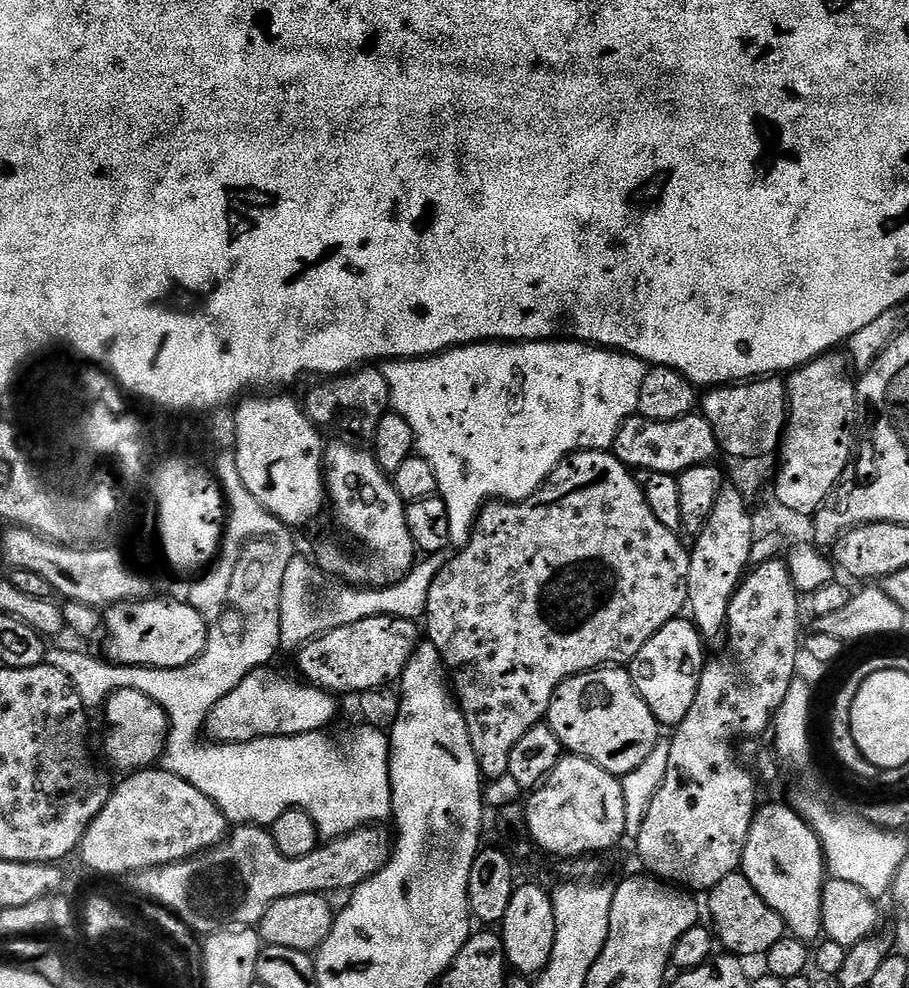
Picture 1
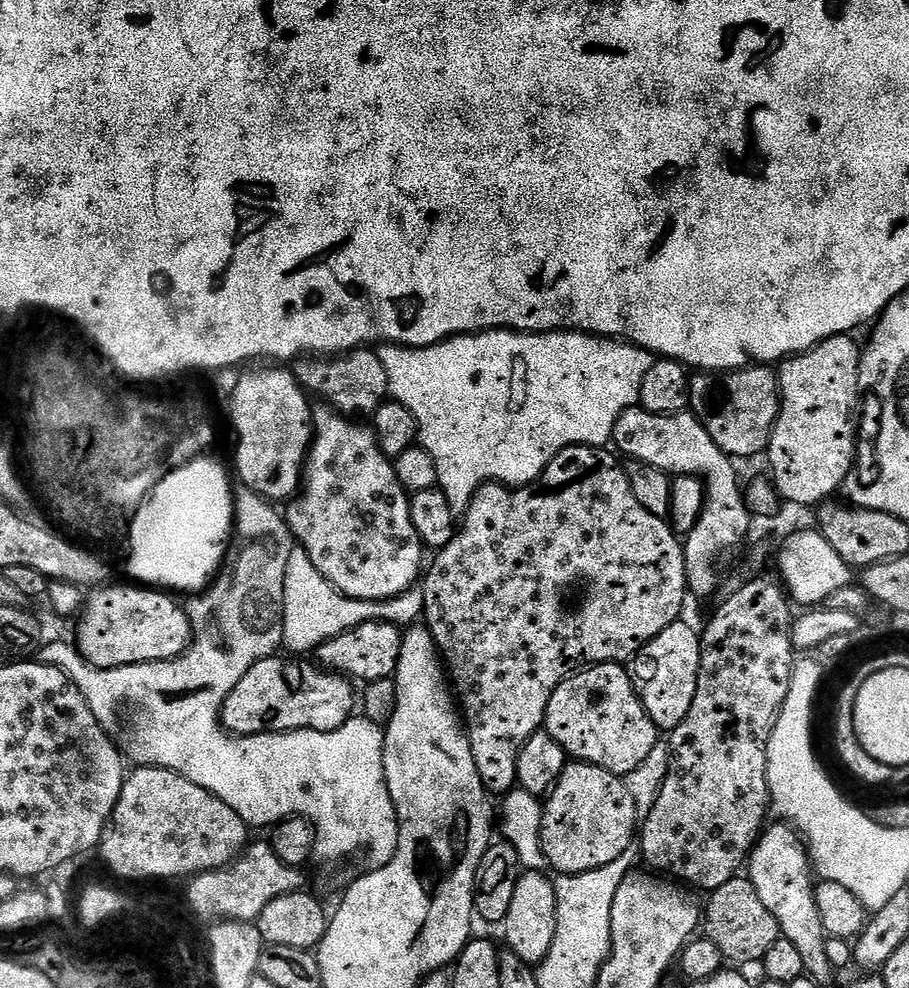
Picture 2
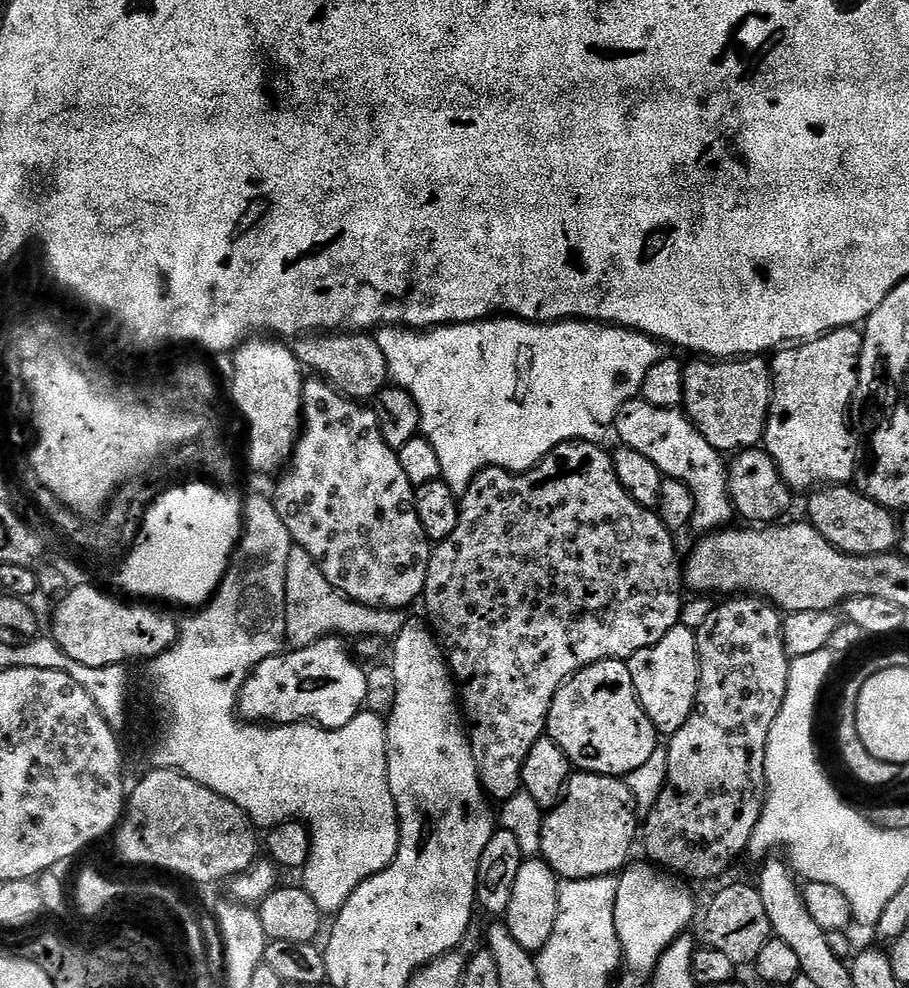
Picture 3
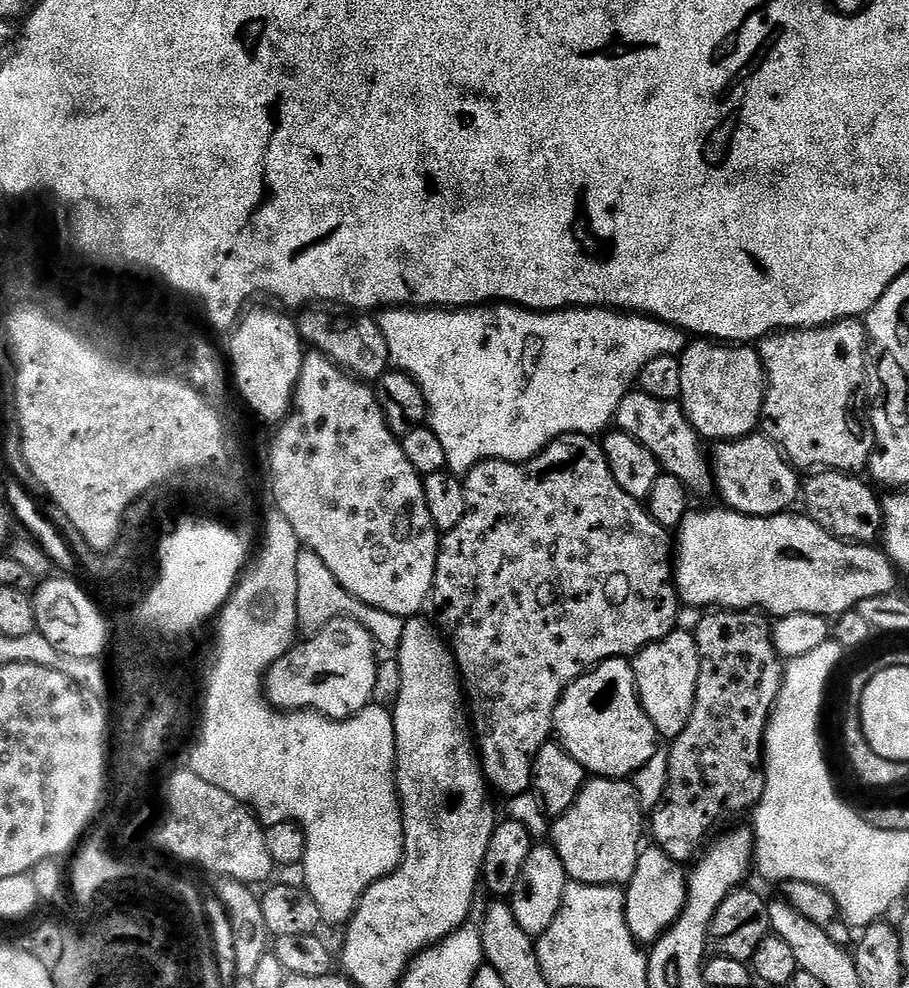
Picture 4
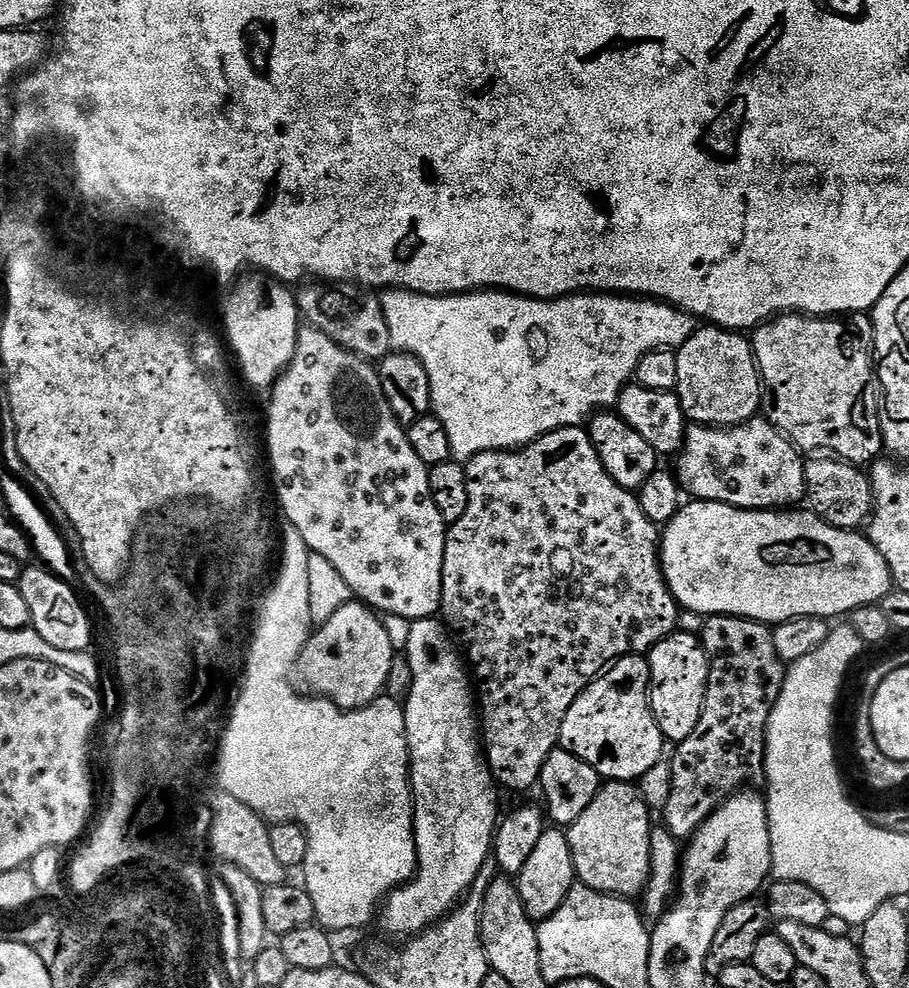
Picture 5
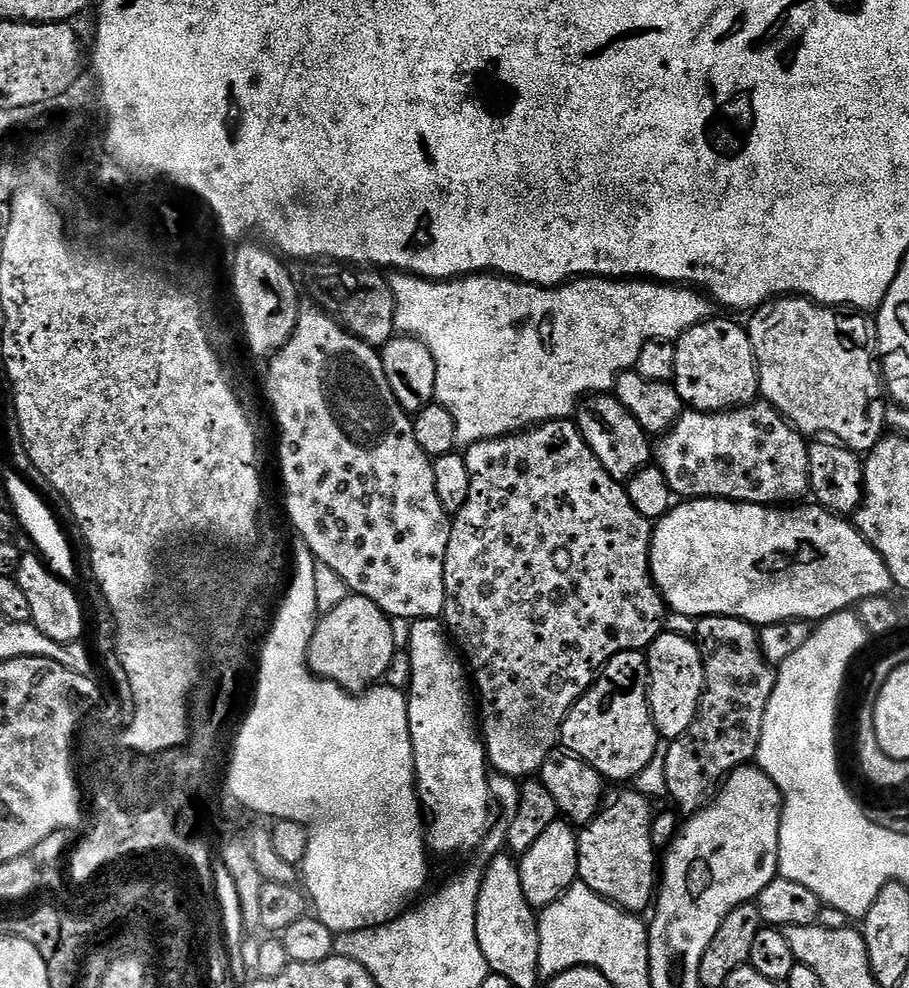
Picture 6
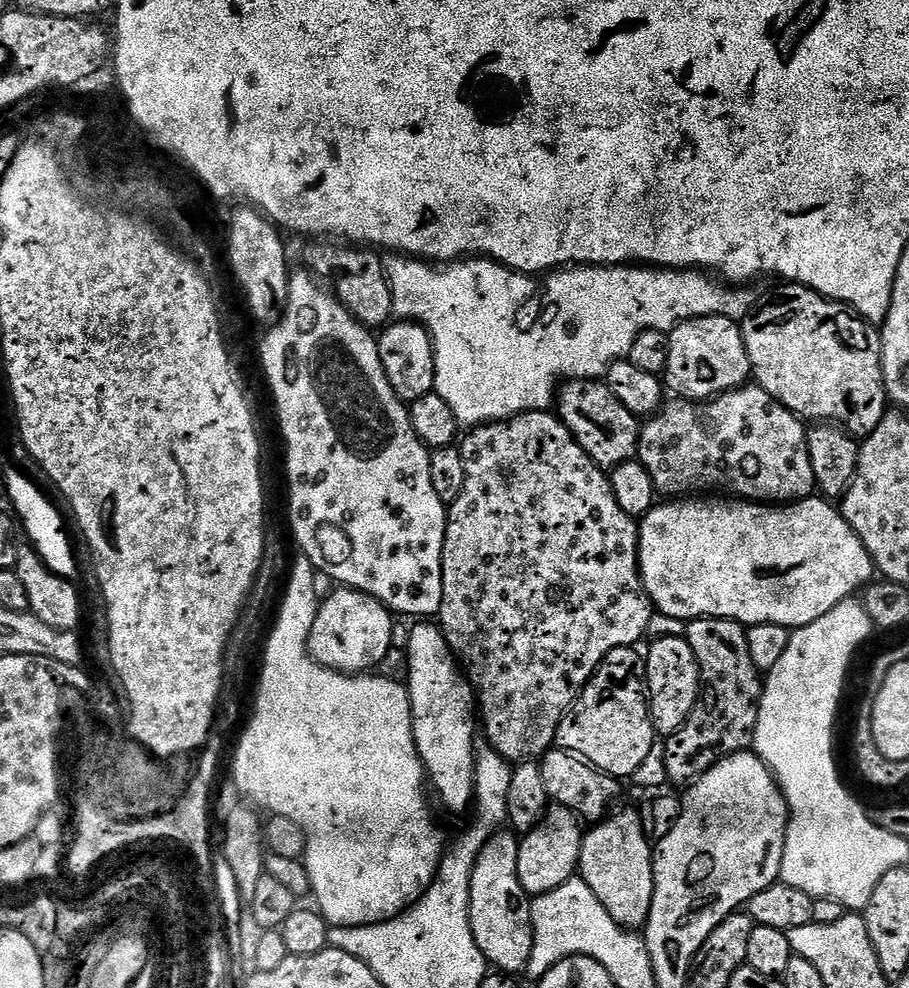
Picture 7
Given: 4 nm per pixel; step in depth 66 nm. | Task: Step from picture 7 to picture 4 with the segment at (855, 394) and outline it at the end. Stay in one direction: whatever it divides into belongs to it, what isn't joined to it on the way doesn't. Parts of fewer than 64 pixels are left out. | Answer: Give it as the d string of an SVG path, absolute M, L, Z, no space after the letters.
M859 319L838 320L823 328L781 330L758 344L764 362L767 391L764 394L763 435L769 436L797 470L831 470L860 474L868 467L874 451L871 439L863 440L848 421L848 407L864 380L864 364L868 354L868 329Z

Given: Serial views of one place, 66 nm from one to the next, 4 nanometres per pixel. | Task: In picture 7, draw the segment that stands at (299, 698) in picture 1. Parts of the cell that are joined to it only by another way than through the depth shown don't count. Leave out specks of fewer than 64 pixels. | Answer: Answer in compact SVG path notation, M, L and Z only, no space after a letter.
M337 587L323 597L308 639L308 654L315 663L335 672L368 674L393 651L393 613L382 602L353 588Z

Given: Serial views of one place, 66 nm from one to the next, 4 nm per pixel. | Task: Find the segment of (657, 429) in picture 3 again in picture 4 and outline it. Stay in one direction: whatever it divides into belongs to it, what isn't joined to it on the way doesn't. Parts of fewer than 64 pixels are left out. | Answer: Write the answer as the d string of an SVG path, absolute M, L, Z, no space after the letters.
M630 391L618 406L614 424L619 431L630 434L630 438L646 446L646 450L658 458L663 471L682 478L693 497L713 495L712 466L706 452L700 449L702 437L689 422L684 405L679 400L650 398L650 394L645 392Z

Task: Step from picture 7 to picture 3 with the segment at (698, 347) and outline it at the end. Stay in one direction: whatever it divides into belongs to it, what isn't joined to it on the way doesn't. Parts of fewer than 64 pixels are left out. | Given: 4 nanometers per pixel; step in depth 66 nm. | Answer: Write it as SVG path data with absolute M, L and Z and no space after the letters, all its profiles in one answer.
M763 355L743 358L692 358L684 364L683 411L692 419L702 438L721 454L747 452L763 441L768 411L772 405L772 370Z

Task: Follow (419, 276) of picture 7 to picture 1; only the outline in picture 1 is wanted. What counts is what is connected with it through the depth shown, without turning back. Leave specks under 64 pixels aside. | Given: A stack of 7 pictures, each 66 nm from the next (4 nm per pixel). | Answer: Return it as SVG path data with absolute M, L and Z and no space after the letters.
M553 338L551 340L530 340L527 342L485 342L483 344L463 344L461 348L450 348L446 352L440 352L436 356L425 356L423 360L386 360L383 361L382 371L386 378L386 386L390 386L390 408L391 411L397 412L402 418L406 418L406 422L410 426L410 430L414 434L414 442L416 443L415 451L422 457L426 458L426 462L430 462L430 466L434 466L434 478L438 478L438 486L436 487L438 495L442 498L442 502L446 502L446 514L450 514L450 538L449 545L453 549L459 550L472 536L472 527L476 524L476 518L480 515L484 505L494 500L506 500L515 502L517 500L525 500L530 498L544 485L546 478L557 466L571 454L571 452L598 452L601 450L611 449L614 438L618 434L618 430L625 424L631 416L638 413L638 390L642 390L642 378L646 378L649 365L643 360L639 360L637 356L631 356L619 350L611 348L601 348L595 344L585 344L575 338Z

